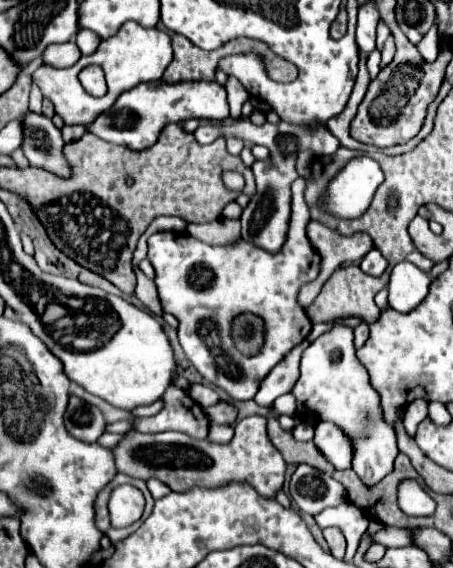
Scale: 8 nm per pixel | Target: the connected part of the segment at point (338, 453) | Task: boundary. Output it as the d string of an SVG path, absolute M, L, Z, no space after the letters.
M317 423L313 443L335 469L351 467L351 443L333 423Z

